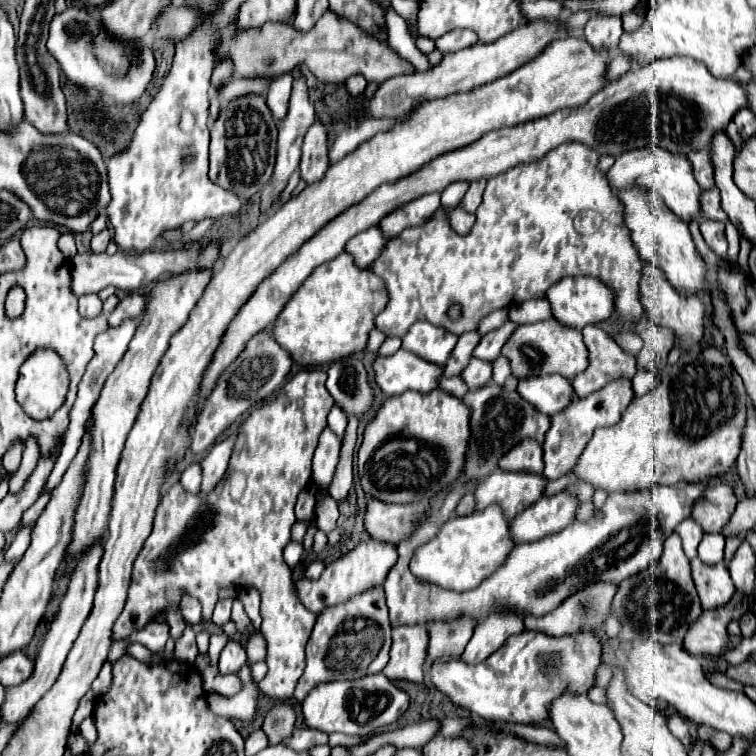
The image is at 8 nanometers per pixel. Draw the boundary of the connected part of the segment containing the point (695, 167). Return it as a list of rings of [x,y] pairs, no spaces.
[[[708,150],[692,152],[686,158],[692,164],[692,172],[694,172],[694,178],[700,184],[700,188],[710,190],[714,186],[714,182],[712,182],[712,162],[708,158]]]

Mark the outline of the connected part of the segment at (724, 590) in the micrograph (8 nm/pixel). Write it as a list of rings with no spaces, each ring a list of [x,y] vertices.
[[[694,558],[690,568],[702,610],[718,608],[734,596],[734,584],[728,580],[728,570],[722,562],[708,566],[700,558]]]

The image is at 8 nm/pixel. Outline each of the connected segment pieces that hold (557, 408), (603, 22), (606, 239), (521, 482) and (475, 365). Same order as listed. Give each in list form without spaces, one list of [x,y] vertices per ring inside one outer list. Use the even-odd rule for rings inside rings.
[[[564,376],[524,378],[524,382],[518,382],[518,394],[548,416],[562,412],[576,398],[570,380]]]
[[[606,16],[606,18],[592,18],[584,26],[586,42],[596,50],[608,50],[614,52],[618,48],[618,40],[622,36],[622,20],[618,16]]]
[[[564,142],[550,150],[540,162],[520,164],[490,178],[484,190],[484,200],[478,206],[478,220],[466,236],[456,234],[450,228],[450,222],[444,216],[444,206],[440,206],[420,226],[410,226],[404,234],[390,238],[380,256],[368,266],[384,280],[388,290],[388,302],[374,318],[376,328],[386,336],[402,338],[412,322],[426,320],[460,336],[476,330],[480,318],[494,310],[532,298],[544,298],[546,290],[566,276],[594,276],[610,286],[614,290],[612,322],[620,326],[636,324],[644,316],[644,306],[640,302],[644,262],[640,252],[632,246],[630,230],[624,224],[624,208],[616,198],[616,192],[604,182],[604,172],[600,172],[596,164],[596,152],[576,142]],[[456,302],[462,306],[462,318],[454,322],[446,312],[448,306]]]
[[[496,470],[484,482],[476,486],[474,500],[476,510],[484,510],[490,504],[498,504],[504,518],[512,520],[516,514],[526,510],[532,502],[542,498],[542,488],[546,484],[544,476],[528,472],[502,472]]]
[[[472,358],[468,362],[468,366],[460,372],[460,378],[464,380],[464,384],[470,390],[476,390],[476,388],[484,386],[492,378],[492,364],[484,362],[484,360],[478,360],[478,358]]]

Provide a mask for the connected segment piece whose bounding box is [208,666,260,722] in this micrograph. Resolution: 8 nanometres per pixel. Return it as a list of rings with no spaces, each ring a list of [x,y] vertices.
[[[242,667],[236,674],[244,684],[242,690],[230,698],[212,694],[212,696],[208,696],[208,706],[210,706],[212,714],[216,714],[216,716],[224,716],[224,718],[238,720],[238,722],[252,720],[258,710],[260,688],[252,680],[249,667]]]

